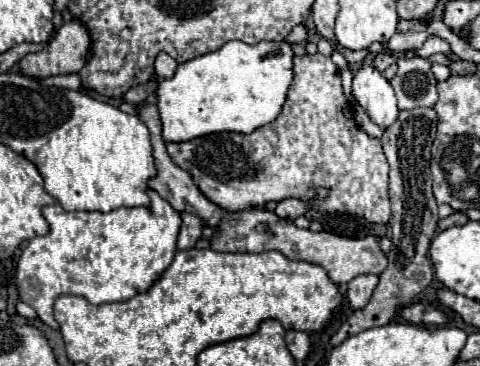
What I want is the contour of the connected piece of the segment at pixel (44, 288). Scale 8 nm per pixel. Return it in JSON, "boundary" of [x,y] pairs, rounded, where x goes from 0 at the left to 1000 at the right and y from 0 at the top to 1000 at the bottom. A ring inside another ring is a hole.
{"boundary":[[[306,516],[306,533],[319,538],[310,566],[248,566],[227,582],[144,582],[123,555],[90,571],[106,631],[94,648],[65,653],[48,680],[35,719],[35,784],[40,817],[69,833],[94,888],[119,899],[110,828],[131,801],[173,806],[194,833],[265,822],[306,795],[356,724],[369,691],[377,593],[327,522]]]}

